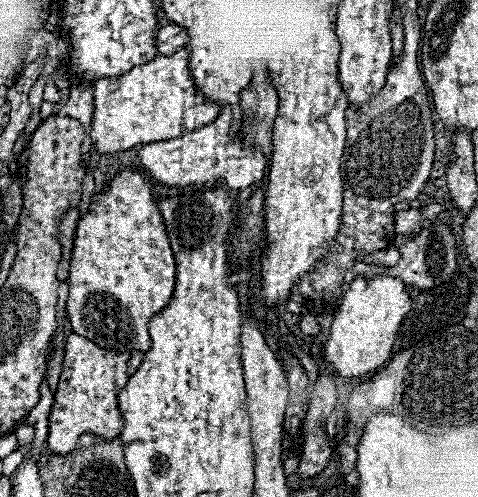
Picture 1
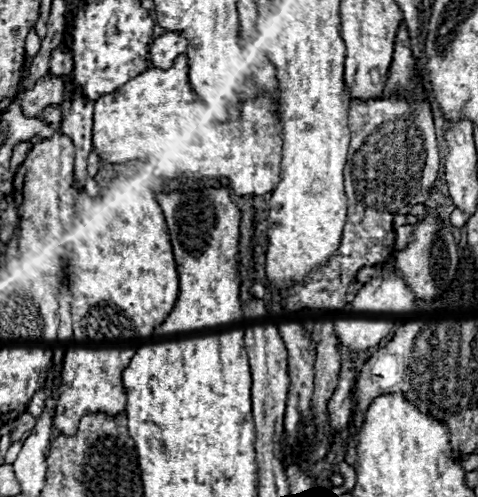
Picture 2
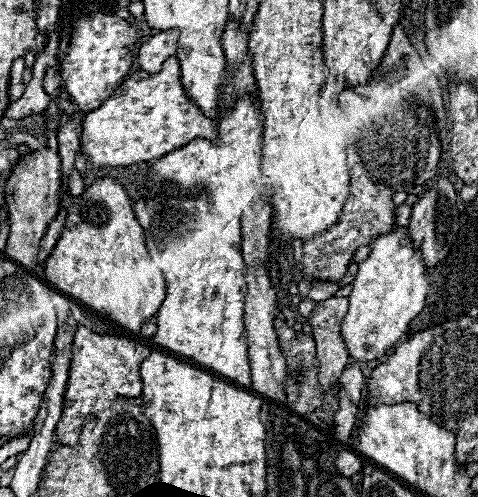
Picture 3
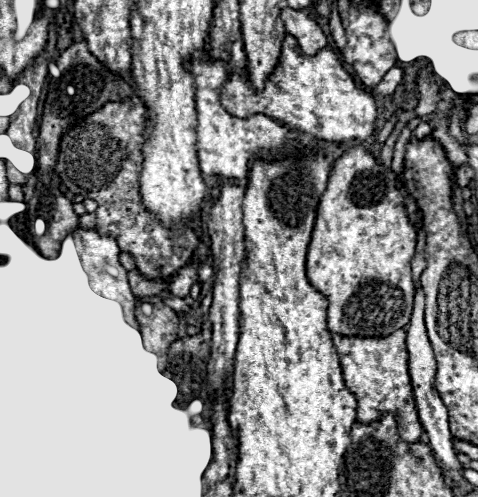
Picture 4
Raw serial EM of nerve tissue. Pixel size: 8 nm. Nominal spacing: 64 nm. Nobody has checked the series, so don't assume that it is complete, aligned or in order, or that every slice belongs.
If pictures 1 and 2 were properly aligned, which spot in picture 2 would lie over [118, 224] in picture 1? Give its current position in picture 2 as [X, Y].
[121, 231]

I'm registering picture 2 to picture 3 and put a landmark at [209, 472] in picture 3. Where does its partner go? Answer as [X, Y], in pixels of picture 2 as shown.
[193, 488]

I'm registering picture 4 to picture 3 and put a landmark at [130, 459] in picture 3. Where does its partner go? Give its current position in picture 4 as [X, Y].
[367, 488]

